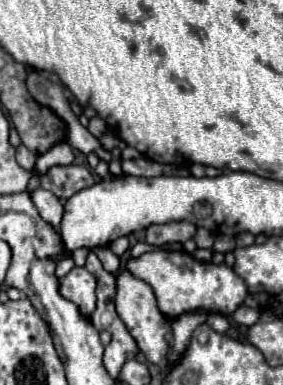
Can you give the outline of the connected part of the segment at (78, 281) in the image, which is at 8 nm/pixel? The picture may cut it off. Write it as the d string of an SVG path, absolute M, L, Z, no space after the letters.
M74 266L62 280L60 290L68 300L72 300L84 316L90 316L96 306L96 278L82 266Z

